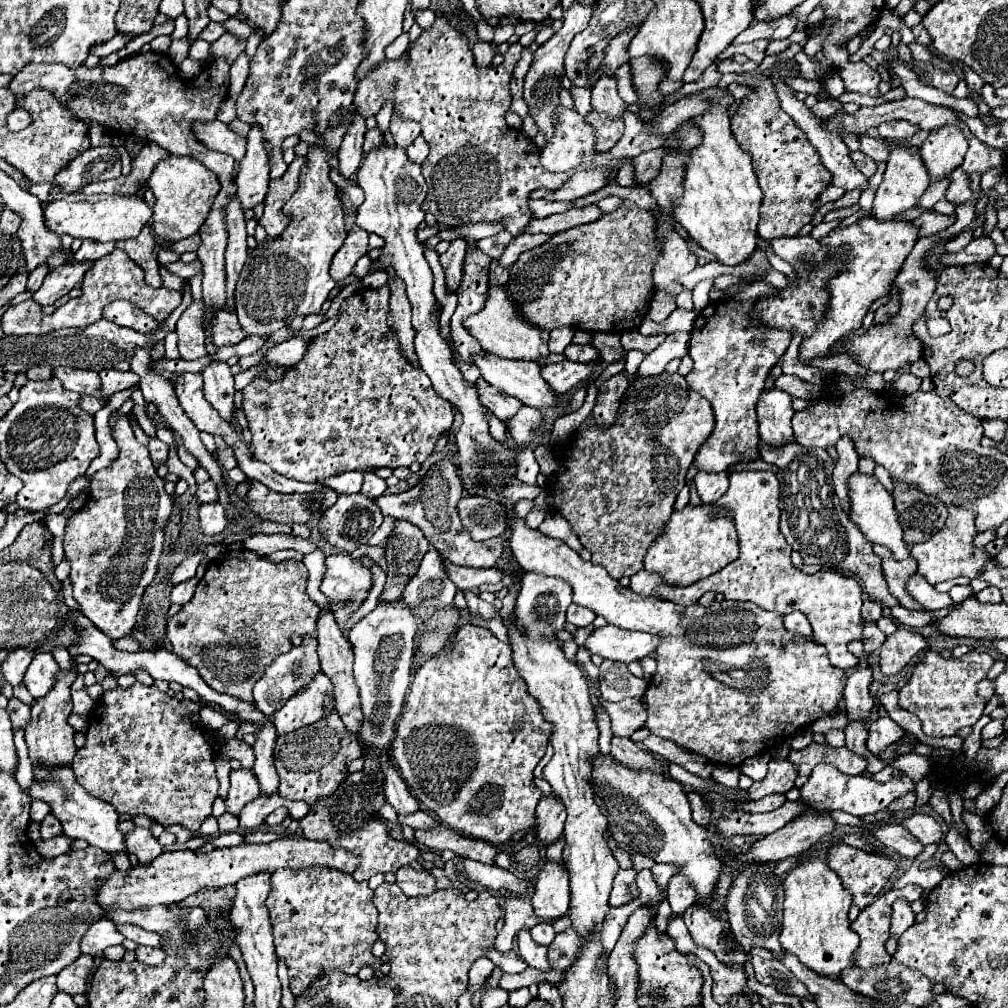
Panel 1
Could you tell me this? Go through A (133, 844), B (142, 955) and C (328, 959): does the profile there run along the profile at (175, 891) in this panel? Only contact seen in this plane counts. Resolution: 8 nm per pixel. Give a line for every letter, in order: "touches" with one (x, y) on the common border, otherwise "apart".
A: touches (152, 860)
B: apart
C: touches (313, 866)

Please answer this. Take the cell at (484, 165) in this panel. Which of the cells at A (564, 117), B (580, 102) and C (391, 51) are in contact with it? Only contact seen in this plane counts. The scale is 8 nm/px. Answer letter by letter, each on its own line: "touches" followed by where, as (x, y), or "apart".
A: touches (550, 171)
B: apart
C: touches (399, 55)

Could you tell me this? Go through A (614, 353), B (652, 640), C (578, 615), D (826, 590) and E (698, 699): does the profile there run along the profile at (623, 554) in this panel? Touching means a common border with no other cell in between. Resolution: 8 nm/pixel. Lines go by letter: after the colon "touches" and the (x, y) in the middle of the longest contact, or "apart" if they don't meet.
A: apart
B: apart
C: apart
D: touches (636, 572)
E: touches (604, 568)

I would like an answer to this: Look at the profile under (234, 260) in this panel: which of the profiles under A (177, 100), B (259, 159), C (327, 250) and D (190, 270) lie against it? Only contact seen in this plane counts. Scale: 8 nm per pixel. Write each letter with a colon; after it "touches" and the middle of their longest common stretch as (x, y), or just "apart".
A: touches (224, 250)
B: touches (240, 204)
C: touches (237, 280)
D: apart

